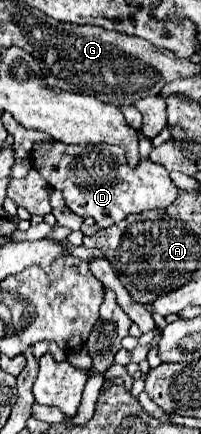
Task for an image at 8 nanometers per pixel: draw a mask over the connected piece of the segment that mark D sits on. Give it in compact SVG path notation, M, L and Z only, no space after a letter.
M47 142L35 146L31 158L41 176L63 194L65 206L81 218L91 216L99 228L109 228L129 214L141 214L153 208L165 210L177 198L177 188L161 164L141 158L137 168L129 168L127 164L119 166L119 146L67 146Z

